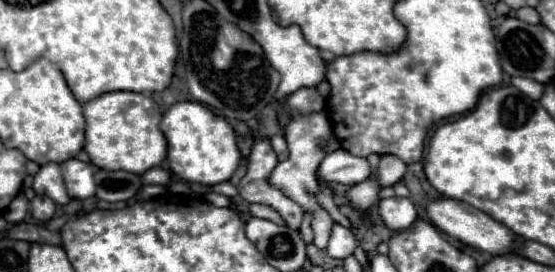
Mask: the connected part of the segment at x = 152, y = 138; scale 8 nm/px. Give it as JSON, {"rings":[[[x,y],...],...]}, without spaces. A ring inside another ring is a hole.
{"rings":[[[105,92],[83,104],[85,116],[85,152],[91,162],[103,170],[127,170],[143,174],[161,162],[167,156],[167,140],[159,132],[161,108],[159,104],[145,94],[137,92]]]}

